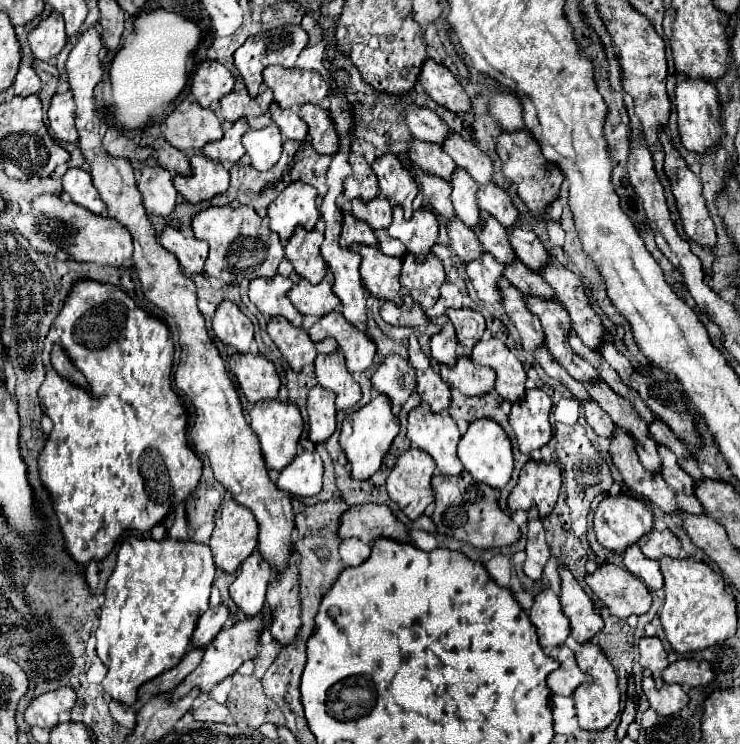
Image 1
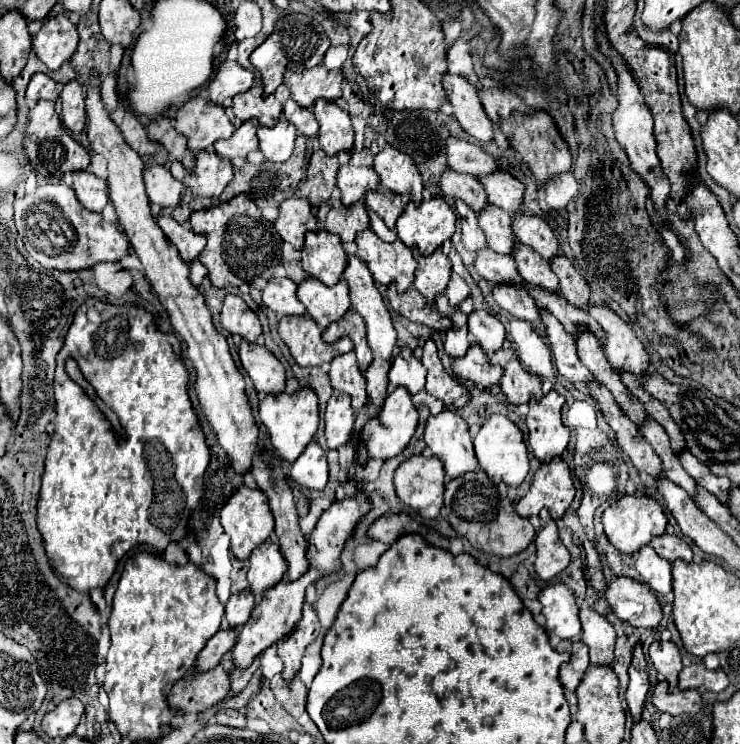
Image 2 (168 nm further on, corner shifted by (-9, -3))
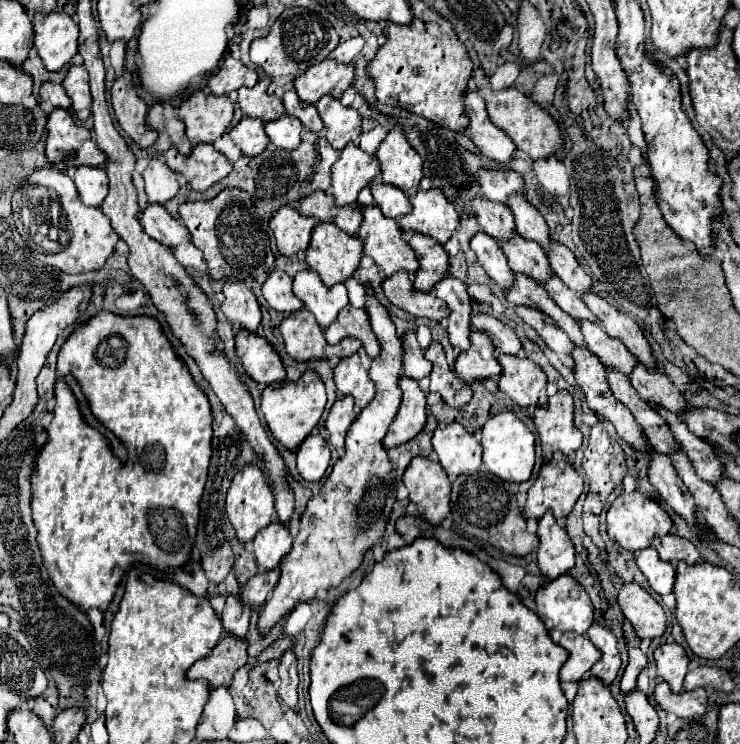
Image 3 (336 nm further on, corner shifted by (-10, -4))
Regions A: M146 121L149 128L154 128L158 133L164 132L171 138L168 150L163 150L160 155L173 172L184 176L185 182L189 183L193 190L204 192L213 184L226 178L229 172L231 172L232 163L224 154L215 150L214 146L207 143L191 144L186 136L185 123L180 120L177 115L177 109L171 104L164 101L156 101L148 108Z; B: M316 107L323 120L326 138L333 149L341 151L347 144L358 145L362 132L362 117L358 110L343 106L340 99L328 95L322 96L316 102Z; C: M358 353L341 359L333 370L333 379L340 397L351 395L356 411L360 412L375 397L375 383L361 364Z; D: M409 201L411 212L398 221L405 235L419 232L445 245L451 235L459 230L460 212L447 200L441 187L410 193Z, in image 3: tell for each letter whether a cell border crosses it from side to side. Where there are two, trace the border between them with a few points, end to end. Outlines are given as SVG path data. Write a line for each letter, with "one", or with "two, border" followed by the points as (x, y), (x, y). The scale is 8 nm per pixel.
A: two, border (170, 144), (184, 155), (188, 155), (194, 145)
B: one
C: one
D: one

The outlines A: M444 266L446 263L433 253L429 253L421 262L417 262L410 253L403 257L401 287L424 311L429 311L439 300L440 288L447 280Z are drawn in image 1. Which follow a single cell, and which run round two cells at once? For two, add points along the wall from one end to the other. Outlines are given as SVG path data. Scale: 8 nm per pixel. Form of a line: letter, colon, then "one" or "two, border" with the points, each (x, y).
A: one

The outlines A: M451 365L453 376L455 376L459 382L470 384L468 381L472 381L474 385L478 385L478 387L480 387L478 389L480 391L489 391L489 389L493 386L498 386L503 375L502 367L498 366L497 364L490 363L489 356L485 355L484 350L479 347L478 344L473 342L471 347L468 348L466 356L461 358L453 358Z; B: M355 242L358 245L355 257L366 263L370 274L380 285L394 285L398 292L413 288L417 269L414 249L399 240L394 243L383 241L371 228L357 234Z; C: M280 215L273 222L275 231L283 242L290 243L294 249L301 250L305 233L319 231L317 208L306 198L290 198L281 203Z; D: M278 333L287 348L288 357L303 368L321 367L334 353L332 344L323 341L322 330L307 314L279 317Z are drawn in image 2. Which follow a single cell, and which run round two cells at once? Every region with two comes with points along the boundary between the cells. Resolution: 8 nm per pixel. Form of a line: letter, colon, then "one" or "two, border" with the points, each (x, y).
A: one
B: one
C: one
D: one

